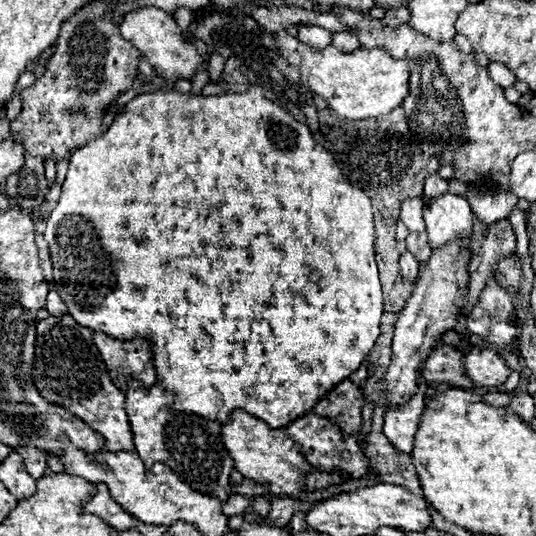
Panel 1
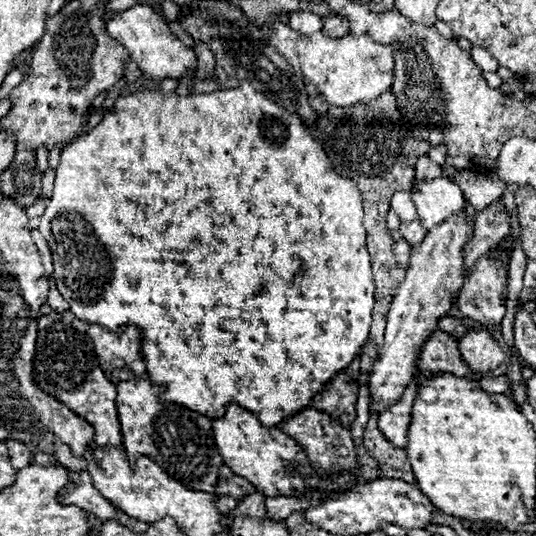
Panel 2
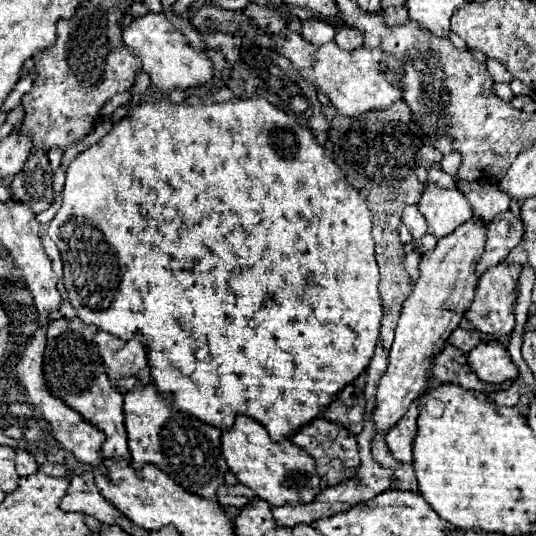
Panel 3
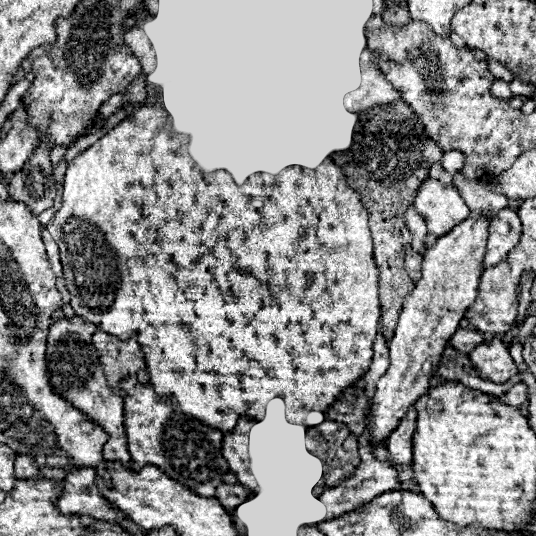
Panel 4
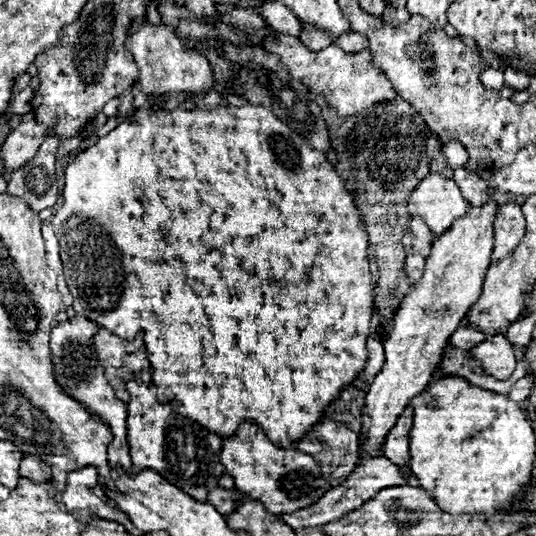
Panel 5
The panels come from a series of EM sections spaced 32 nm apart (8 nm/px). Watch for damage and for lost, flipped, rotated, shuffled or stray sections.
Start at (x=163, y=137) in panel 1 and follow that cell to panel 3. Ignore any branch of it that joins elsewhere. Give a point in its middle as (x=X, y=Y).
(x=226, y=236)

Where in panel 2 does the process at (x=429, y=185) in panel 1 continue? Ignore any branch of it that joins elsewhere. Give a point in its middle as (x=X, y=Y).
(x=424, y=170)

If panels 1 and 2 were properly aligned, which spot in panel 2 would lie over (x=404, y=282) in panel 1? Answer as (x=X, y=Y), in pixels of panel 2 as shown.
(x=396, y=268)

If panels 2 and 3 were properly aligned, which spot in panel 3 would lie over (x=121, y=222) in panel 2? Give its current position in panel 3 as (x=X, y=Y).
(x=131, y=229)

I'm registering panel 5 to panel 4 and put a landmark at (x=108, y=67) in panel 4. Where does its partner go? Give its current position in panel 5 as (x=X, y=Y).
(x=110, y=71)

